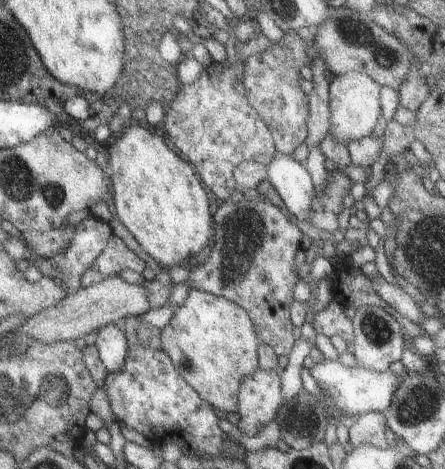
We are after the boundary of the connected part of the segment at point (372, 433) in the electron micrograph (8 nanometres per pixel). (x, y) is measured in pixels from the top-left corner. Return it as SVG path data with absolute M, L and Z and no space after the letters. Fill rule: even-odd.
M367 411L356 415L348 428L350 447L370 444L377 448L388 448L386 425L387 419L382 411Z

